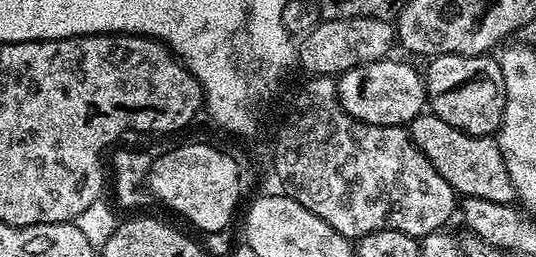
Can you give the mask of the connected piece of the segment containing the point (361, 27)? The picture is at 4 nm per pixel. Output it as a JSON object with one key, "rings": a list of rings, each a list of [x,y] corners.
{"rings":[[[352,17],[351,19],[323,19],[307,35],[301,36],[296,47],[296,63],[311,76],[337,77],[343,71],[365,63],[375,63],[391,54],[390,46],[396,43],[396,27],[391,20],[376,17]]]}

